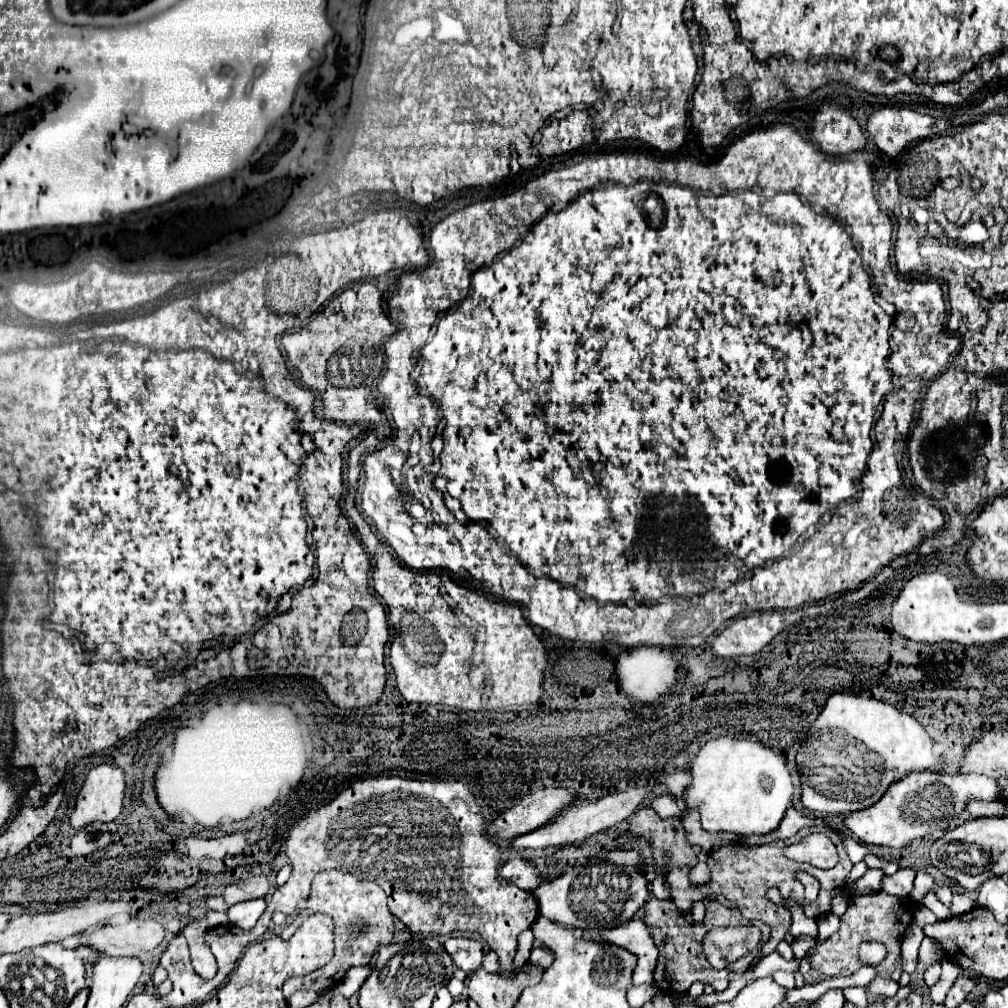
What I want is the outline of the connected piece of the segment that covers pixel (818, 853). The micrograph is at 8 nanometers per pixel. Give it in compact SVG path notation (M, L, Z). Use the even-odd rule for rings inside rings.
M822 833L806 835L802 841L786 847L784 855L792 861L810 863L820 869L832 869L838 863L838 853L834 843Z

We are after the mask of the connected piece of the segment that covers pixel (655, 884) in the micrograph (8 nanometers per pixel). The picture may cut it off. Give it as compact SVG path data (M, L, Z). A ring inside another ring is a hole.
M658 875L658 877L652 881L652 893L654 893L658 899L668 899L668 897L670 897L668 885L664 883L664 875Z

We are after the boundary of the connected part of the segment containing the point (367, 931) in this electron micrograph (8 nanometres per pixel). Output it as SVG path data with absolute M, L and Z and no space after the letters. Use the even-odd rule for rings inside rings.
M336 869L320 871L314 877L312 893L308 897L306 909L300 911L300 915L282 931L280 937L290 939L294 935L294 931L298 929L298 925L312 913L326 913L328 917L332 917L332 921L334 921L334 957L322 969L306 975L306 977L290 979L288 983L284 983L284 997L290 997L294 991L300 991L300 989L324 991L324 989L336 987L336 983L340 983L344 979L344 975L350 967L372 963L378 949L382 945L390 943L390 937L394 931L394 925L392 925L394 917L388 911L386 893L382 891L382 887L378 887L372 881L358 879L352 873L342 873Z

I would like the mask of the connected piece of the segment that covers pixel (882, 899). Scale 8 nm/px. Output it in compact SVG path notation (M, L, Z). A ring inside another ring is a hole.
M874 891L868 895L856 895L848 903L848 911L842 915L840 929L830 935L824 943L812 947L808 951L812 969L822 971L826 977L848 977L860 969L858 959L858 947L864 941L878 941L886 947L886 973L892 971L900 957L900 943L904 939L904 933L908 925L912 923L916 903L912 899L900 899L894 895L888 895L884 891Z

